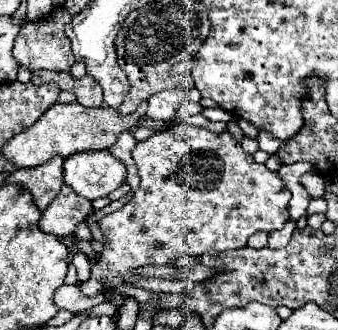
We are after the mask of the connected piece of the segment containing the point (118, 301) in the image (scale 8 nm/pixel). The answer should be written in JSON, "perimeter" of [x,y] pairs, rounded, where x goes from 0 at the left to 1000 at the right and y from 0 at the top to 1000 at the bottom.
{"perimeter":[[[524,376],[411,430],[393,455],[393,485],[417,533],[411,576],[382,618],[293,667],[293,691],[311,715],[305,764],[281,770],[269,788],[269,836],[234,861],[240,891],[311,891],[311,909],[352,939],[376,897],[352,891],[346,873],[364,861],[393,861],[382,855],[382,842],[399,836],[393,818],[459,800],[506,800],[553,770],[595,776],[601,764],[701,758],[731,745],[737,715],[760,703],[796,709],[837,691],[855,667],[861,582],[814,521],[802,521],[784,497],[760,497],[698,430],[675,400],[636,406],[577,376]]]}

